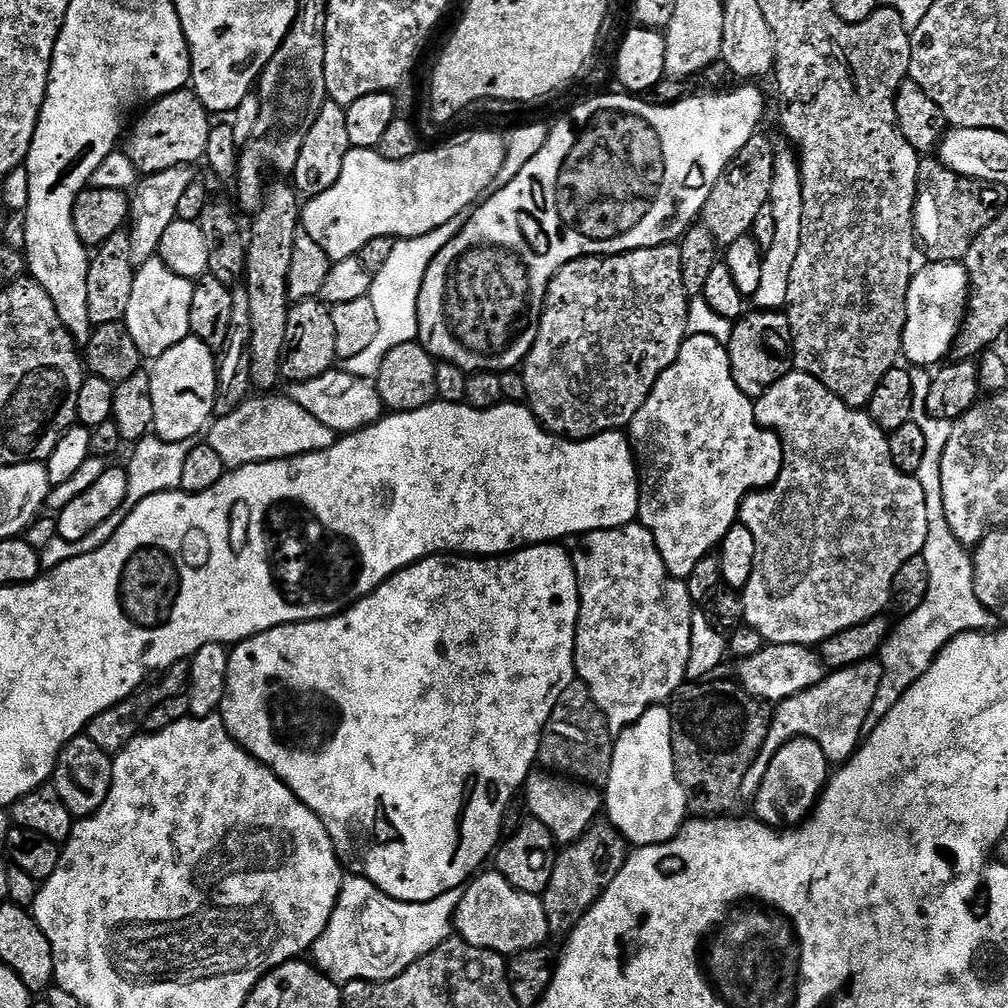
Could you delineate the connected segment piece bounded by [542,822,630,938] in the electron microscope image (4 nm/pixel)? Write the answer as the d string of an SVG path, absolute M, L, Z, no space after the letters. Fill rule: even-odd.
M597 822L584 831L582 838L567 845L557 855L554 874L542 893L549 933L567 937L589 910L595 906L600 895L614 882L630 855L630 845L624 835L608 822Z

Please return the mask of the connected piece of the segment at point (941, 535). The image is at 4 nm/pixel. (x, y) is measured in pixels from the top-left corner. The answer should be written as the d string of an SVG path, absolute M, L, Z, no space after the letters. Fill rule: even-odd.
M927 368L911 369L914 382L914 410L912 423L917 424L926 434L926 454L922 458L922 466L914 474L916 481L922 486L922 494L926 494L926 546L923 550L926 566L930 566L930 590L926 590L926 598L918 610L907 613L900 625L893 627L888 633L886 642L880 647L878 659L882 666L882 686L874 697L874 706L870 706L870 714L866 718L865 733L873 732L894 710L898 698L930 670L934 658L956 636L967 632L990 632L997 627L998 621L982 602L978 602L978 594L974 594L974 566L972 552L954 538L954 530L950 530L950 522L946 522L946 506L942 506L942 454L946 450L946 442L950 442L950 430L953 421L939 420L924 409L926 394L930 394L930 382L933 373Z

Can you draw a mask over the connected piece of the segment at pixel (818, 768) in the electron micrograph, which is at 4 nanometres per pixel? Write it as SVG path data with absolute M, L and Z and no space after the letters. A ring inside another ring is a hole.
M805 736L786 742L786 746L782 746L774 758L770 758L770 766L766 766L766 778L762 778L758 794L750 802L750 808L756 811L753 812L755 819L767 828L777 830L787 830L803 824L824 793L829 775L830 762L818 742Z

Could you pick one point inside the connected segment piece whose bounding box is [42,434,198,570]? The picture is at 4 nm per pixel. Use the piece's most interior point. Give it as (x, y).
(156, 466)

